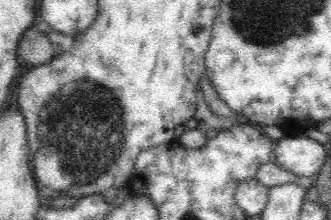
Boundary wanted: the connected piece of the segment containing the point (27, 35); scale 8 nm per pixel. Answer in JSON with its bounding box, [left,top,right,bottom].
[18,24,56,67]

